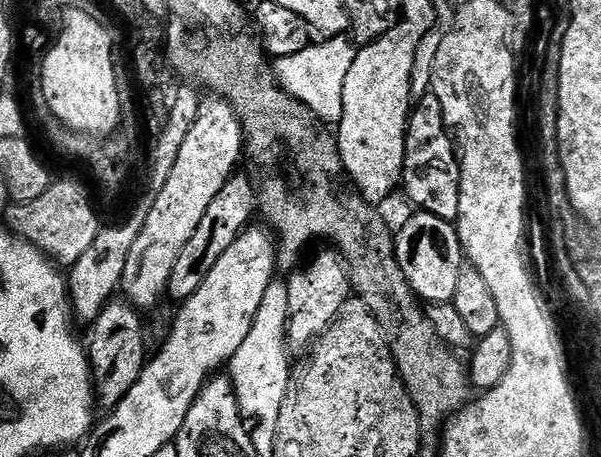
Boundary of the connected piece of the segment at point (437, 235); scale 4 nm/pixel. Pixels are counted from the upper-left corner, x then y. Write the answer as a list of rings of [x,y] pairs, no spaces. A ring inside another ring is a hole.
[[[417,209],[412,213],[416,214],[410,215],[394,234],[402,272],[417,299],[425,303],[451,303],[454,292],[458,292],[458,276],[466,269],[464,249],[456,227],[449,219],[428,214],[425,210]]]

